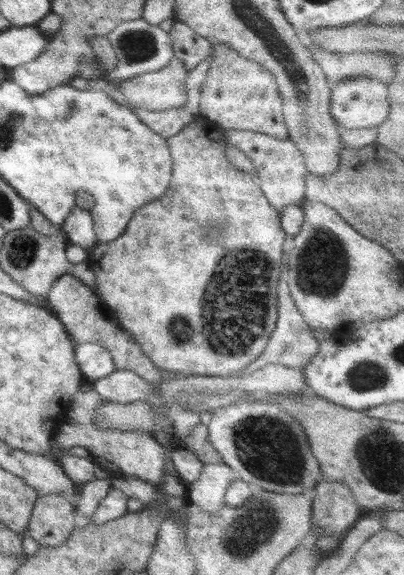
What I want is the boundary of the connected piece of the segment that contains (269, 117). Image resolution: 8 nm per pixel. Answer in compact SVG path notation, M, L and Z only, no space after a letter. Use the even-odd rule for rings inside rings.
M212 44L212 59L201 86L199 115L222 129L249 130L277 139L287 139L282 100L273 75L225 44Z

